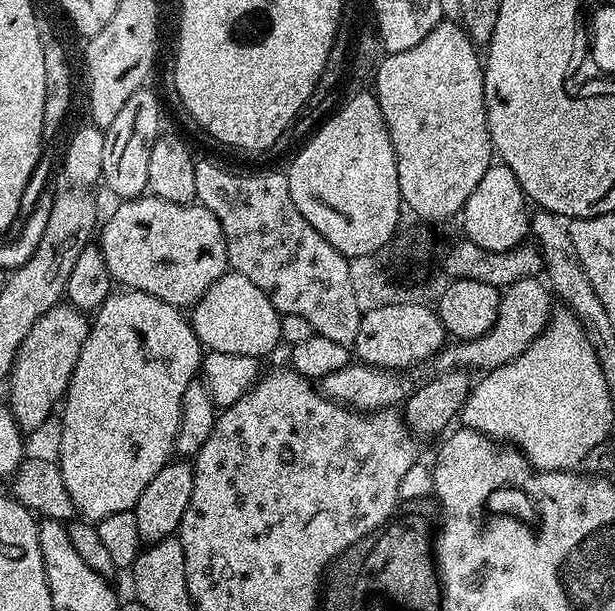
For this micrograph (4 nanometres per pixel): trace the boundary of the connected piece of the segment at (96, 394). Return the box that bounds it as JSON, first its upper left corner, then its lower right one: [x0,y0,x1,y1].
[57,290,205,522]

